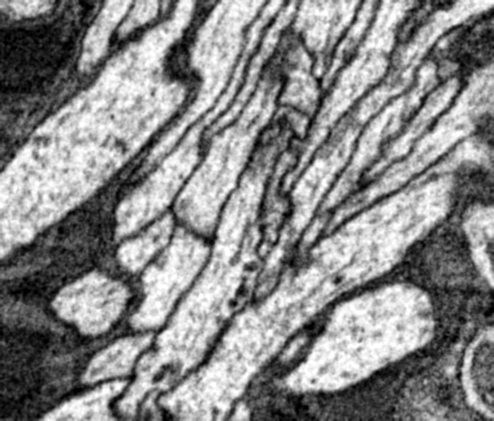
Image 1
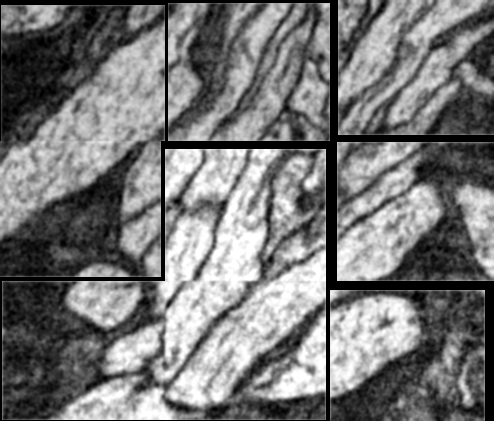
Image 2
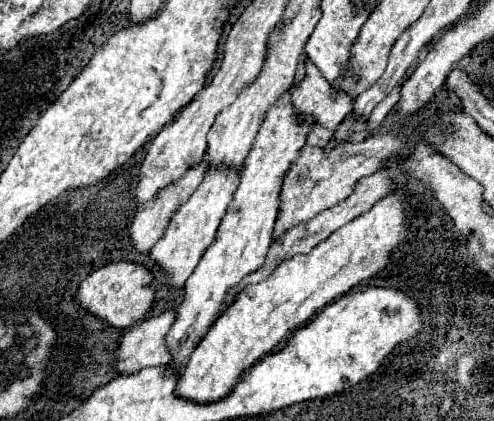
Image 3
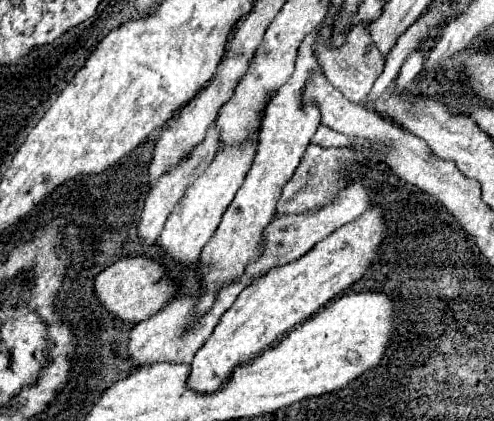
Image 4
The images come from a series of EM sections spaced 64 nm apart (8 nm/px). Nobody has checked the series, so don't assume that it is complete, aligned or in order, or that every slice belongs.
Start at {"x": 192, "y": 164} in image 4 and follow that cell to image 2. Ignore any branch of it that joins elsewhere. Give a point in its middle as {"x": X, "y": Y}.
{"x": 134, "y": 238}

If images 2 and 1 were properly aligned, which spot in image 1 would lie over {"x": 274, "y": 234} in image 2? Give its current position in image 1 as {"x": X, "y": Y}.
{"x": 278, "y": 226}

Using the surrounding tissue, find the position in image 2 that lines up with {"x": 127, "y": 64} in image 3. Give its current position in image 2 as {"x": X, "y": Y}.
{"x": 128, "y": 69}

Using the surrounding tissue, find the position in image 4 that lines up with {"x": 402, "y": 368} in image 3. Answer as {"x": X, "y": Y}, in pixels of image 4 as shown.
{"x": 402, "y": 368}

